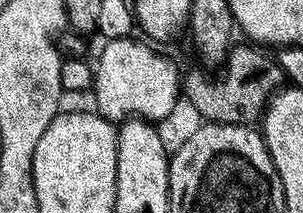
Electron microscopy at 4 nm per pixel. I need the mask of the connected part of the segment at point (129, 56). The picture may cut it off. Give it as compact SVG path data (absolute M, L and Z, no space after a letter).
M122 38L107 41L100 53L98 65L94 67L92 95L96 97L96 111L103 118L120 123L127 119L143 119L153 123L163 120L178 101L182 93L182 73L166 57L156 53L153 46L137 38Z

